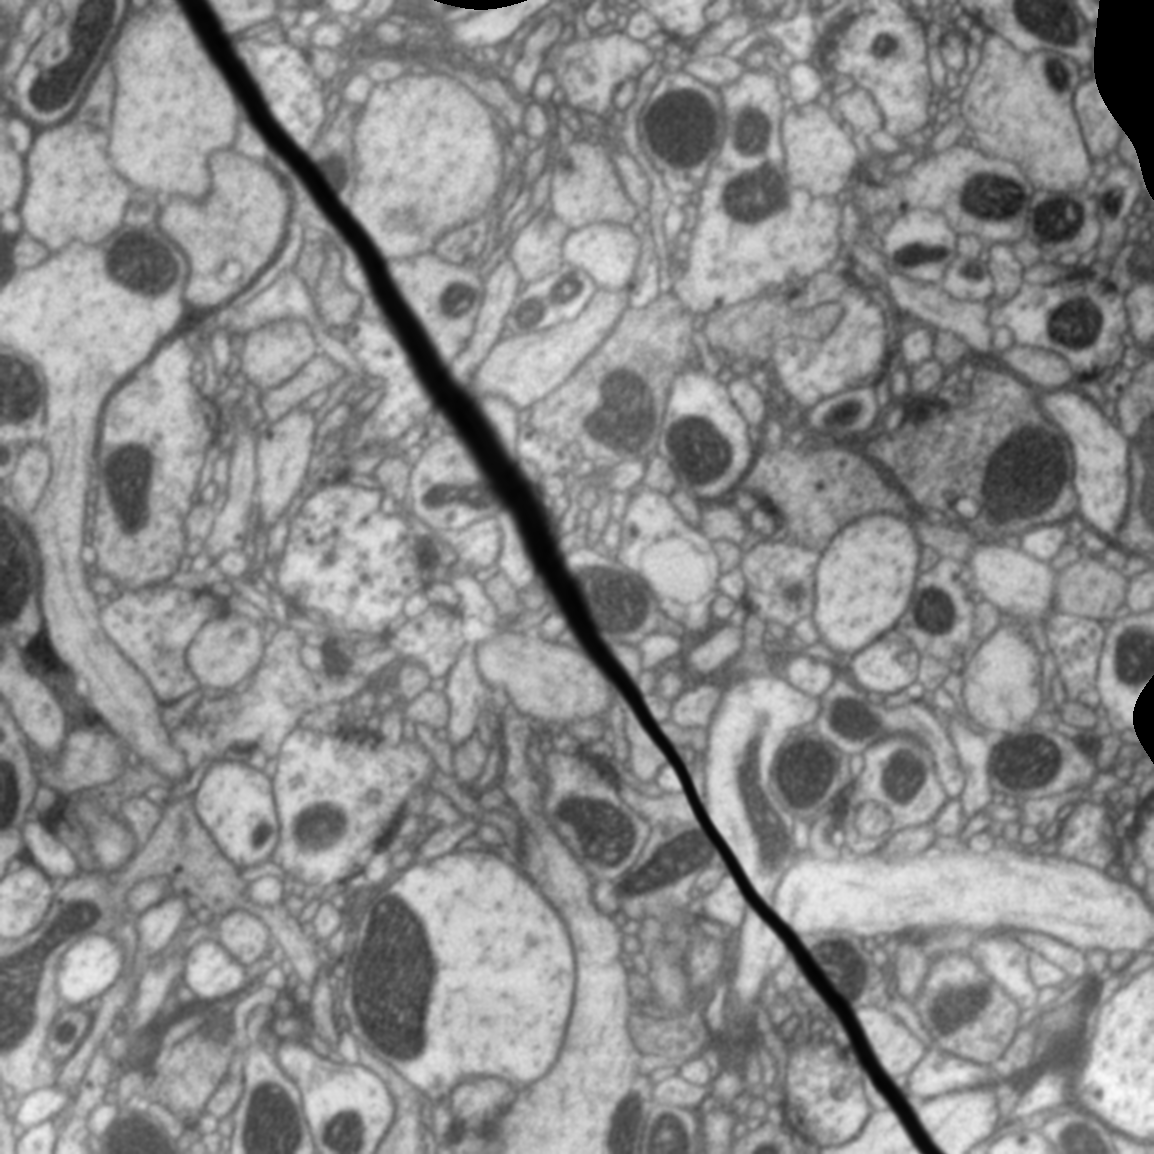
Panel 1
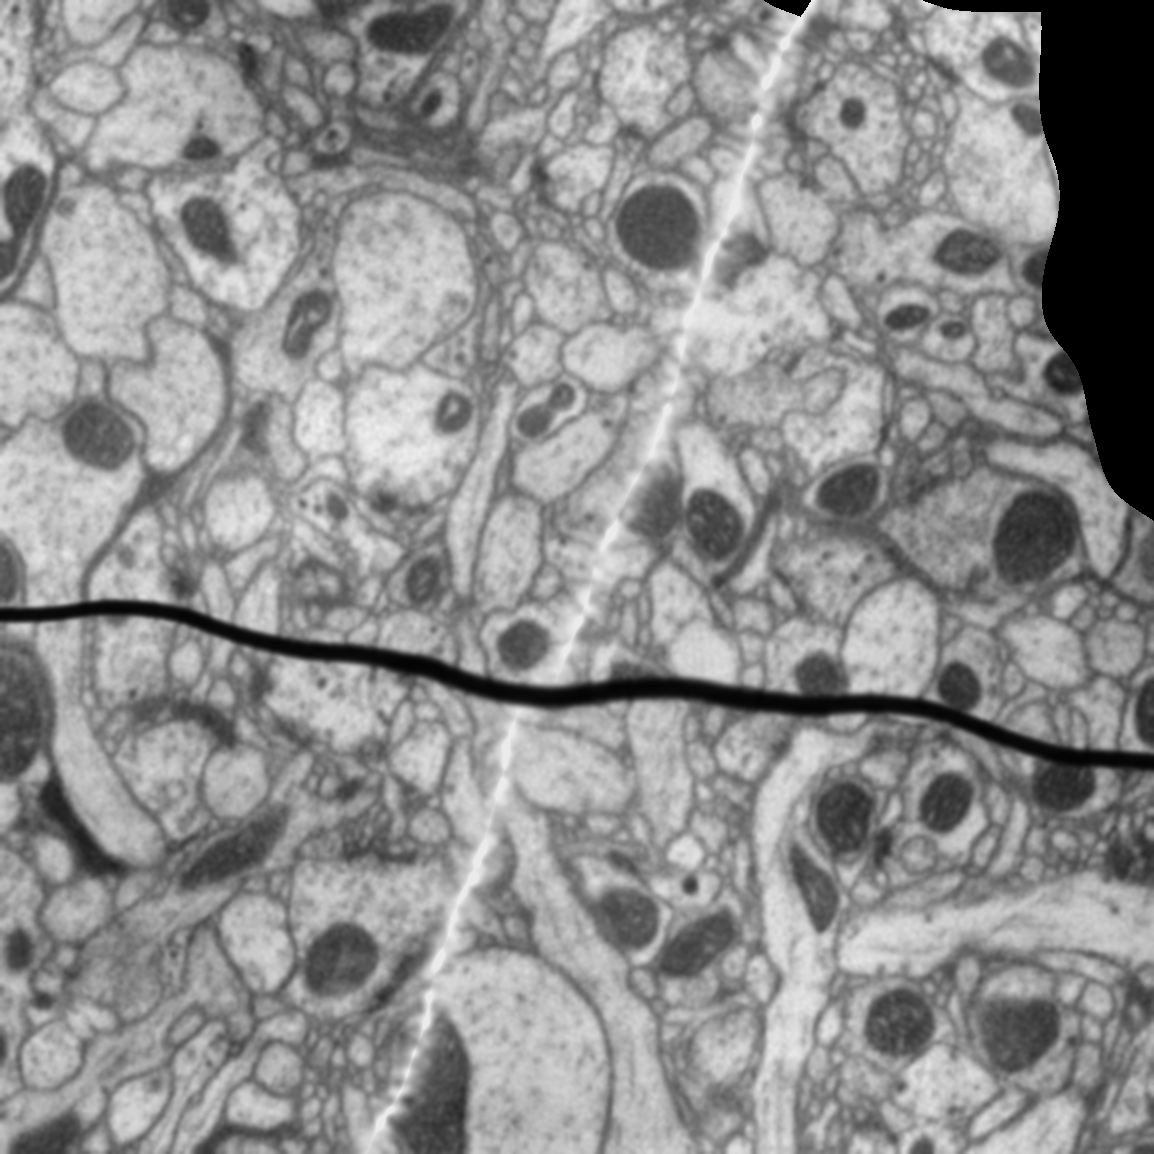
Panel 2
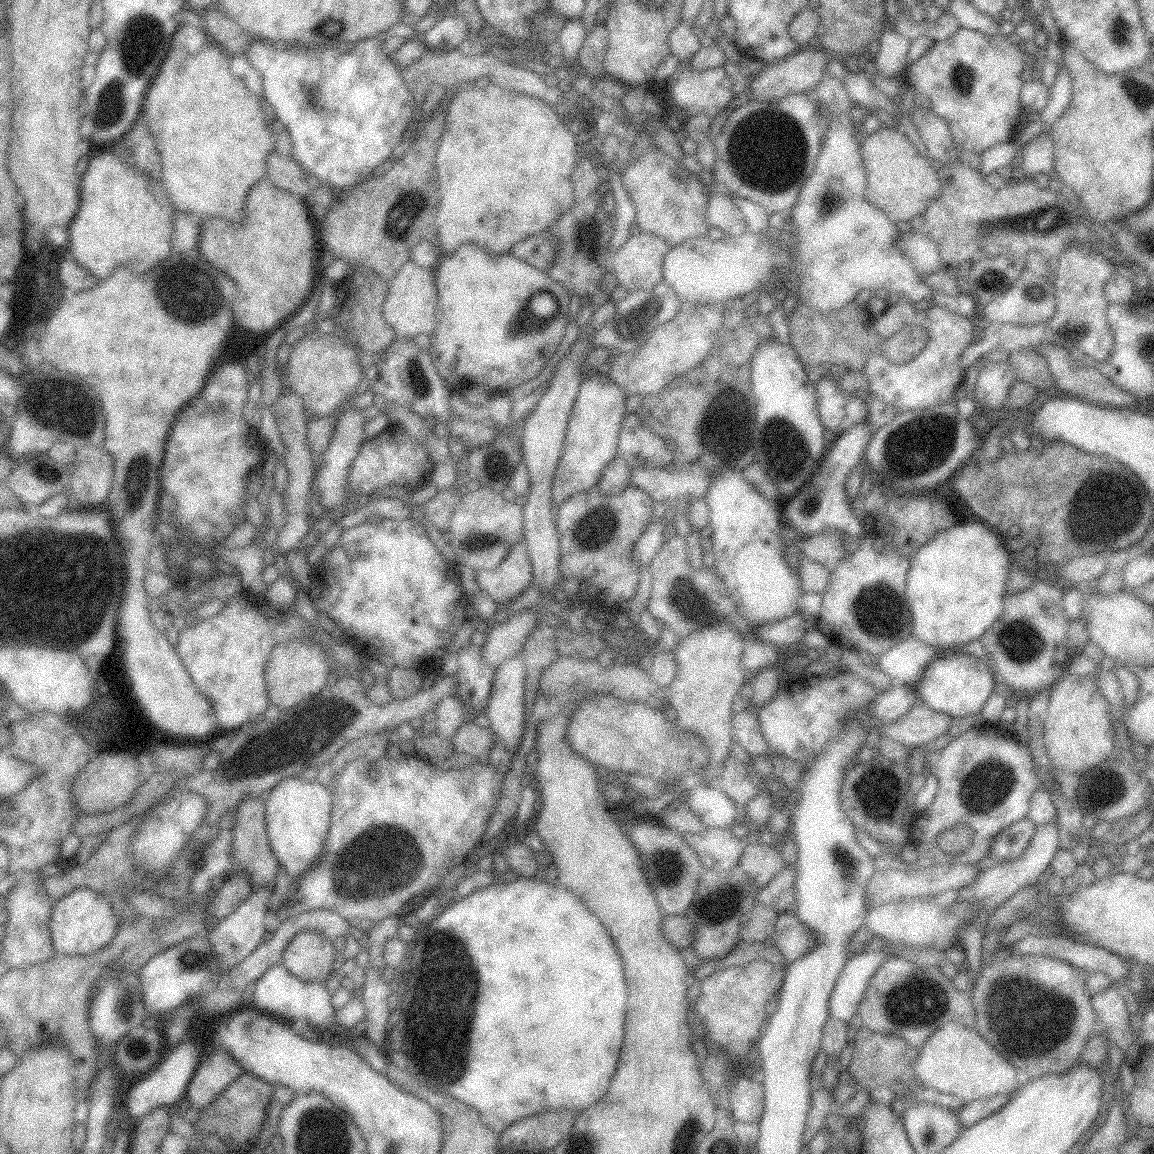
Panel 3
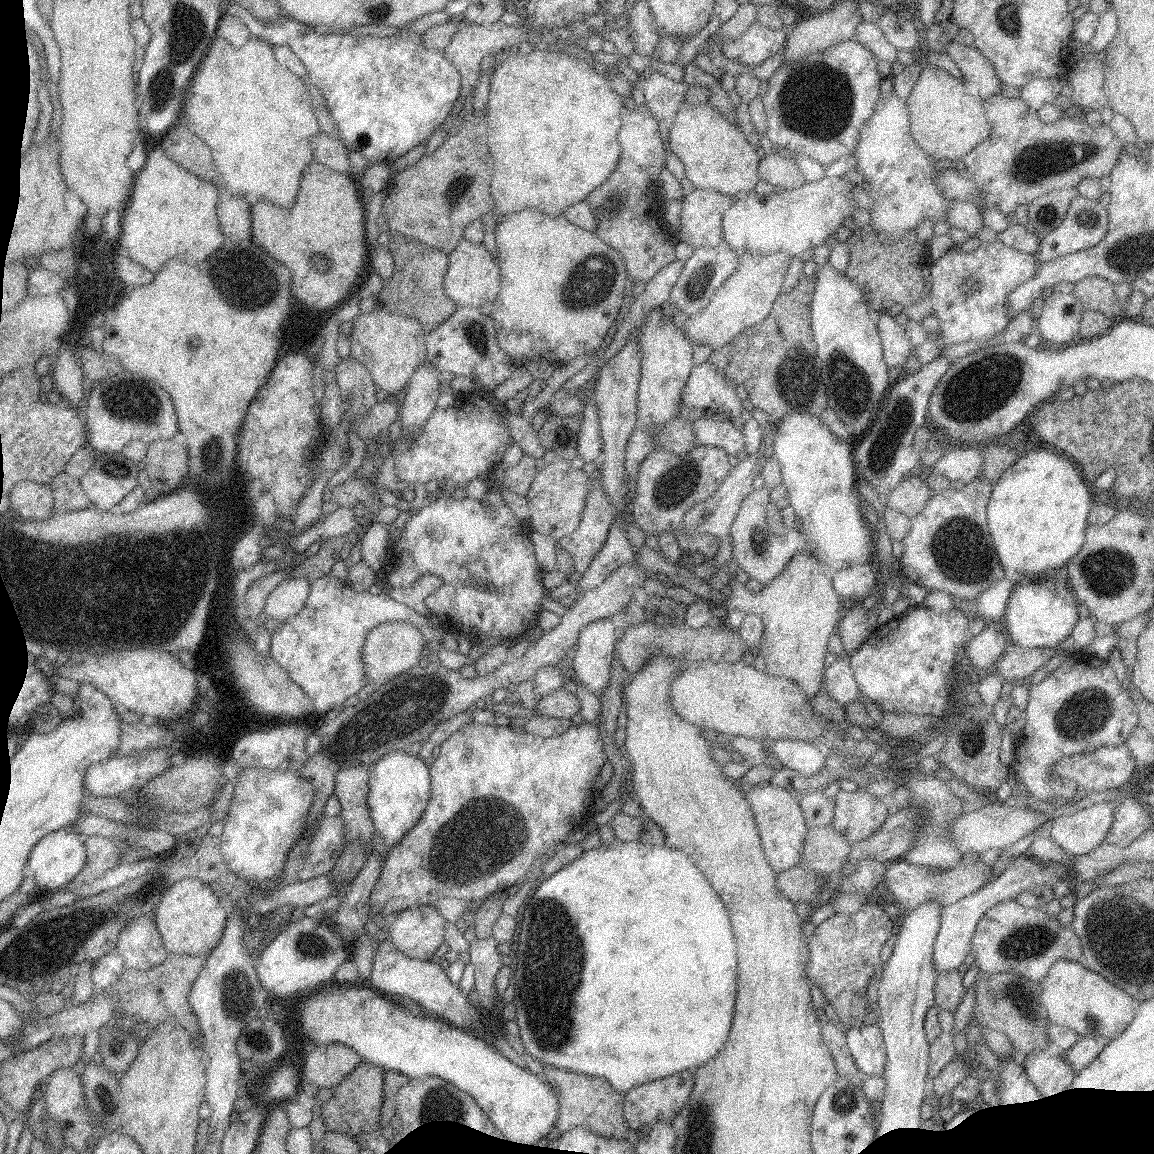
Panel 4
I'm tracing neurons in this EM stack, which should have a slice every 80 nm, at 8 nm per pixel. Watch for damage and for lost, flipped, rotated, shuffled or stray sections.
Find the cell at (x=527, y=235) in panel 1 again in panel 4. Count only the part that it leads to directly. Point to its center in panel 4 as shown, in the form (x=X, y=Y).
(x=701, y=219)

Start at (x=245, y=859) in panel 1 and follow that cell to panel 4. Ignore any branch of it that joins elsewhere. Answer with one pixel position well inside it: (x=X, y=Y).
(x=398, y=793)

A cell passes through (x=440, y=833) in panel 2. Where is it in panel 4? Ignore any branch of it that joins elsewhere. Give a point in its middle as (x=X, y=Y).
(x=562, y=704)

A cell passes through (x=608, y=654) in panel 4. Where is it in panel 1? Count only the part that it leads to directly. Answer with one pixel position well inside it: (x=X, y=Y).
(x=466, y=692)

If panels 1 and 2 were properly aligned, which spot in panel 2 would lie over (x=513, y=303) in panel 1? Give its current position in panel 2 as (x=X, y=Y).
(x=515, y=412)

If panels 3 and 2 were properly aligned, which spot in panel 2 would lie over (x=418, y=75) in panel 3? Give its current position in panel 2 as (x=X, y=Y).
(x=303, y=187)

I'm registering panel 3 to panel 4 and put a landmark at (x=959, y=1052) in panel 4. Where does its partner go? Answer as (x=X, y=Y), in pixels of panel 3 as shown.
(x=843, y=1110)

